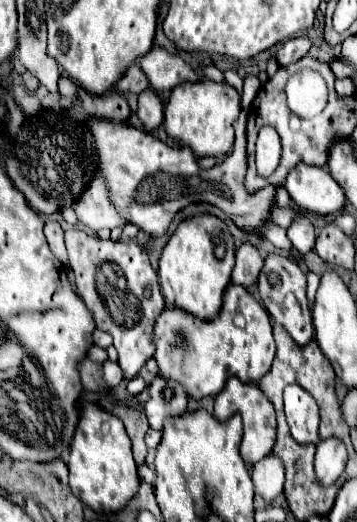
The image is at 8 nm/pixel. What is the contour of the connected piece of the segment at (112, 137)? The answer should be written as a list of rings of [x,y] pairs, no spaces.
[[[245,109],[235,121],[235,145],[227,157],[211,169],[201,169],[189,147],[169,147],[143,129],[129,127],[127,123],[111,123],[95,119],[91,131],[95,137],[95,151],[99,153],[99,175],[107,181],[115,207],[129,223],[141,227],[149,235],[161,237],[175,213],[189,203],[211,203],[223,213],[233,215],[233,223],[249,233],[263,235],[263,227],[271,221],[271,207],[275,205],[277,187],[267,185],[255,195],[243,189],[243,169],[247,165],[245,155]]]

